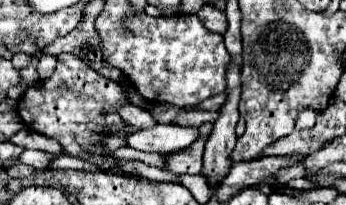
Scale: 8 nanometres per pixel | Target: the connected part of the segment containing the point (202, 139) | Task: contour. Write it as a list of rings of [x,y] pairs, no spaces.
[[[203,123],[203,125],[199,127],[197,143],[193,143],[193,145],[187,147],[185,151],[179,151],[179,153],[175,153],[175,155],[169,155],[169,157],[165,159],[165,169],[169,169],[171,173],[177,173],[177,175],[181,175],[181,173],[190,175],[201,173],[204,146],[212,127],[212,123]]]

